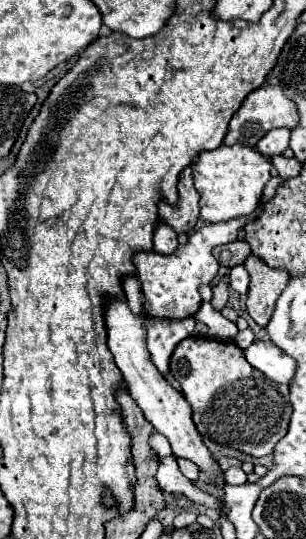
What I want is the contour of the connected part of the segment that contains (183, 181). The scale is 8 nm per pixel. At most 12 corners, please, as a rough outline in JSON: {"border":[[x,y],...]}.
{"border":[[193,167],[181,171],[175,205],[159,201],[159,217],[177,233],[193,231],[199,193]]}

